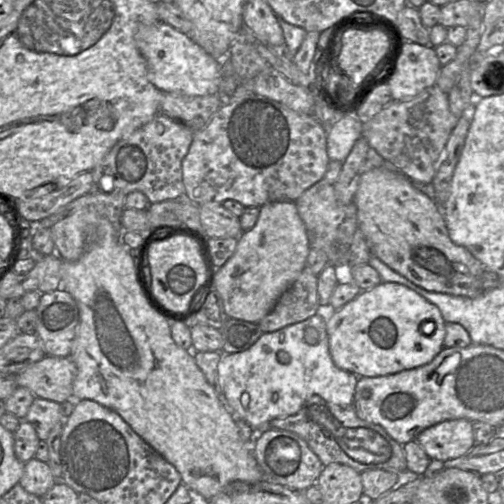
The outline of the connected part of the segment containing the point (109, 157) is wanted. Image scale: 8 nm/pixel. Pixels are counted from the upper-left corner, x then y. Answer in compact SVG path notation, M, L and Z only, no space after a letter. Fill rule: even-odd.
M158 114L153 120L116 143L91 171L94 187L100 192L142 192L151 203L185 195L182 161L193 141L194 132L182 123Z

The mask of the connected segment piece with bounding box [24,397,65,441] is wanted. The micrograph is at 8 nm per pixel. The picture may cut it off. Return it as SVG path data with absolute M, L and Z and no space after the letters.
M36 397L24 420L34 427L40 441L46 441L52 428L65 419L60 413L59 403Z

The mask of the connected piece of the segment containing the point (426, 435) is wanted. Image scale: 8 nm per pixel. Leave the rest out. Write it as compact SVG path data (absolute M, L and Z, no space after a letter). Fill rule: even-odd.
M446 420L422 431L416 441L430 459L447 462L467 454L475 446L473 422Z

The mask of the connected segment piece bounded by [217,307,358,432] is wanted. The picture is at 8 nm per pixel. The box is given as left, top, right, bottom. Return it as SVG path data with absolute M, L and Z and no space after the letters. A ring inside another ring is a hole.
M331 307L325 308L323 312L318 312L302 322L271 333L263 333L243 352L222 354L217 368L221 398L232 413L245 420L256 432L267 428L274 419L296 414L314 395L342 408L352 407L358 376L338 368L332 360L327 333L327 315L331 312ZM308 328L314 328L319 333L318 343L313 346L304 340Z

